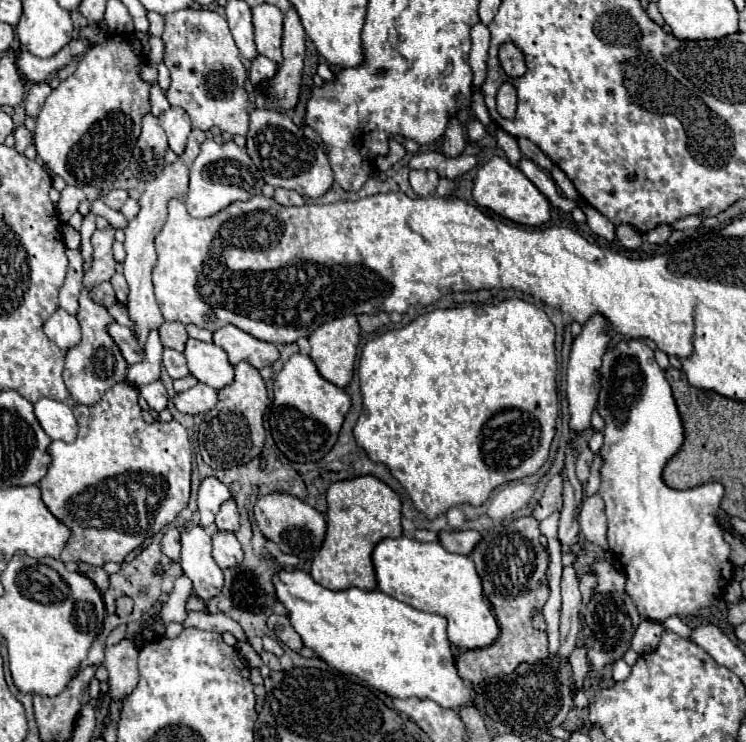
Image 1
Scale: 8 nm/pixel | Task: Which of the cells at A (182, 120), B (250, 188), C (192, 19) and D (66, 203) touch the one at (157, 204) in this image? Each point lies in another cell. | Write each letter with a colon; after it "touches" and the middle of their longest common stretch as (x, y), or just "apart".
A: touches (186, 142)
B: touches (190, 169)
C: touches (200, 129)
D: apart

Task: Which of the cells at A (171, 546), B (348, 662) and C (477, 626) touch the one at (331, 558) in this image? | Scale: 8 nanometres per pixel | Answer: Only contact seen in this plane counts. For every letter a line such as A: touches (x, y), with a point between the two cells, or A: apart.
A: apart
B: touches (337, 590)
C: touches (373, 551)

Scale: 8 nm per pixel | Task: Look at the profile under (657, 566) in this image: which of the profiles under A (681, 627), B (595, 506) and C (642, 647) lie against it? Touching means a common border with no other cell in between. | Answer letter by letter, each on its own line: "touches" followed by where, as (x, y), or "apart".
A: touches (675, 615)
B: touches (606, 518)
C: touches (651, 619)

